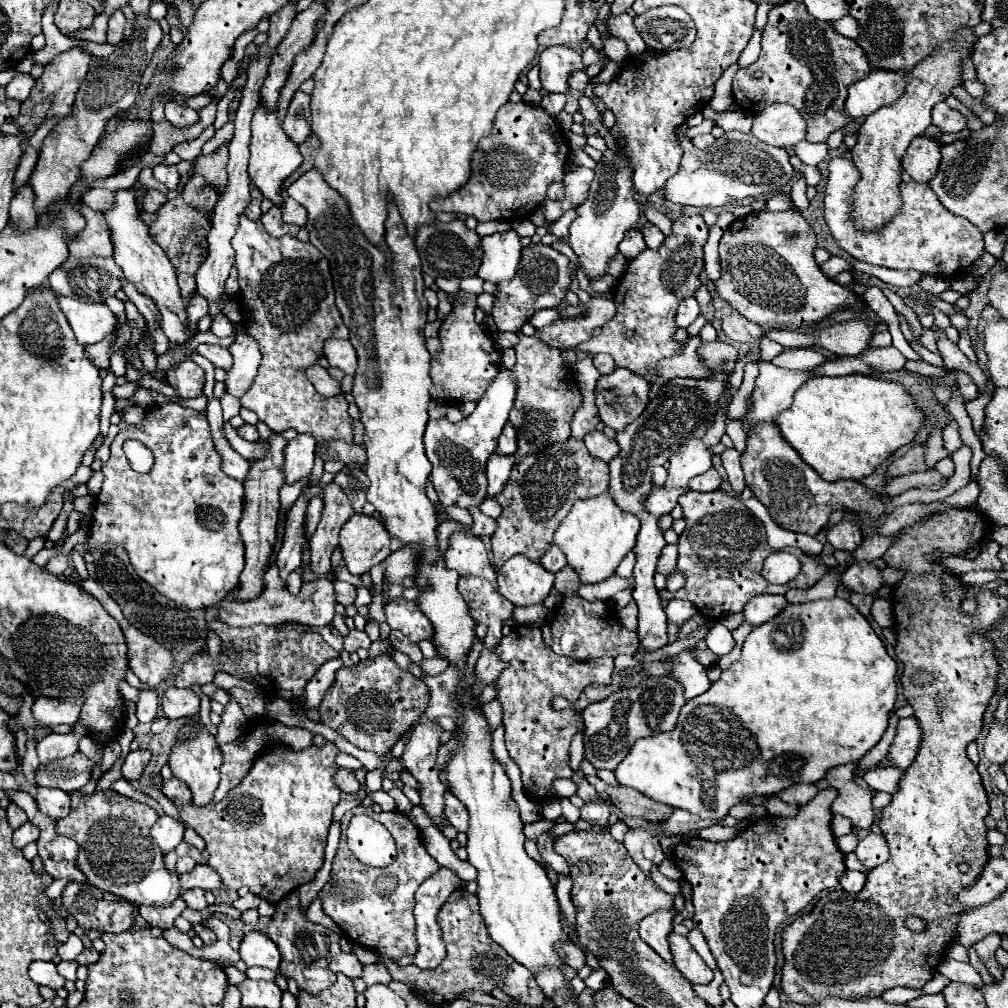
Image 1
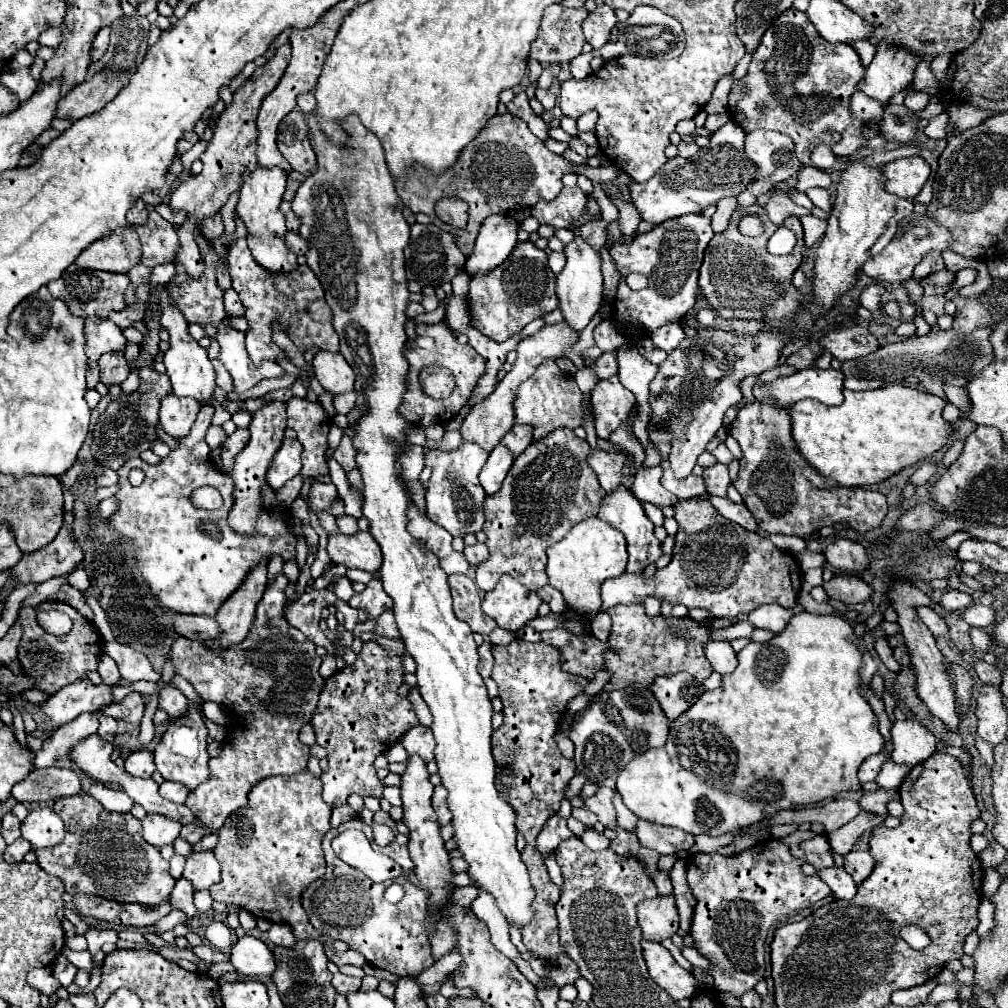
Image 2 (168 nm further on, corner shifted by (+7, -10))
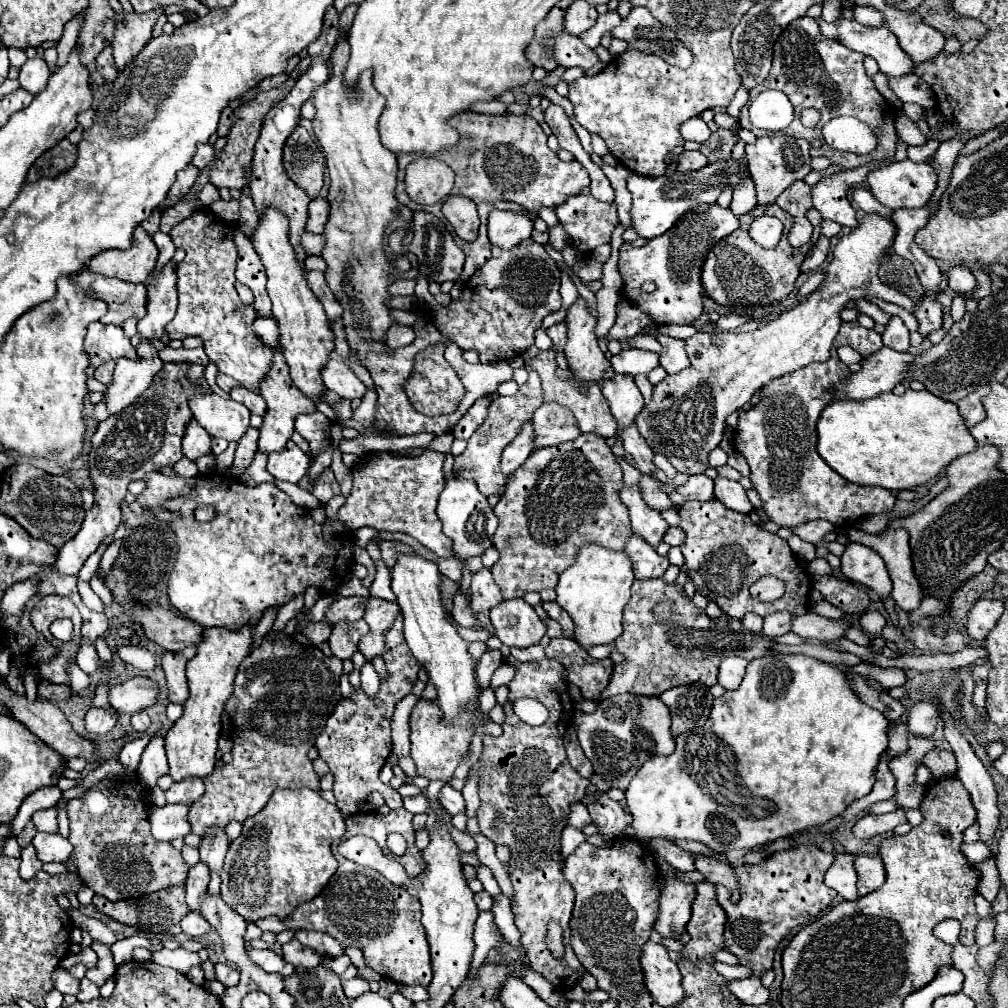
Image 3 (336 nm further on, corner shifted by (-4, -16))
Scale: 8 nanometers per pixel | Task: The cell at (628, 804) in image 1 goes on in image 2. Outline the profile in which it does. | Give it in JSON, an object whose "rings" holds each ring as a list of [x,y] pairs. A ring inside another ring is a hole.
{"rings":[[[645,820],[637,822],[637,838],[641,846],[653,848],[659,854],[673,854],[679,850],[689,850],[695,844],[695,836],[692,834],[685,834],[683,830],[669,828],[669,826],[657,826]]]}

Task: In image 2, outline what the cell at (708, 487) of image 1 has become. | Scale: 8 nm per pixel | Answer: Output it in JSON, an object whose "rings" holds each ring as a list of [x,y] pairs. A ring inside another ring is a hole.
{"rings":[[[667,468],[667,470],[663,472],[663,486],[665,486],[669,492],[673,492],[677,498],[685,498],[685,500],[707,494],[701,476],[689,474],[687,478],[677,478],[671,468]]]}

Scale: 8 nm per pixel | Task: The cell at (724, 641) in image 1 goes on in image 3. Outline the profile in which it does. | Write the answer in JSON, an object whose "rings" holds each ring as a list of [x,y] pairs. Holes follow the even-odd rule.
{"rings":[[[728,656],[720,664],[720,674],[718,674],[718,684],[724,686],[726,690],[736,690],[744,678],[748,662],[740,656]]]}

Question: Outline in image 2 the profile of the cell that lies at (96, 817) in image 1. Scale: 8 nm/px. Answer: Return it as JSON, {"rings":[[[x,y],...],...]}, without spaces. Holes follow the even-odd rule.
{"rings":[[[85,792],[55,800],[53,810],[65,822],[65,840],[61,846],[55,846],[55,850],[39,850],[37,864],[45,872],[59,876],[69,894],[85,892],[145,906],[157,906],[169,898],[175,886],[175,878],[169,874],[169,862],[161,858],[159,848],[143,840],[137,818],[105,810]]]}

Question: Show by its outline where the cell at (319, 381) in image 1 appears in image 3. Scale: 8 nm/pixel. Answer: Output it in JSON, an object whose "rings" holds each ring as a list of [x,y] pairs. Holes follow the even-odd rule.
{"rings":[[[194,212],[170,230],[176,248],[184,248],[186,256],[178,264],[178,312],[166,326],[170,340],[184,340],[186,336],[200,336],[208,358],[218,364],[220,372],[238,380],[244,388],[260,394],[260,382],[272,368],[270,348],[266,348],[250,330],[256,320],[254,306],[244,306],[234,288],[236,246],[232,242],[234,224],[220,222],[208,212]]]}

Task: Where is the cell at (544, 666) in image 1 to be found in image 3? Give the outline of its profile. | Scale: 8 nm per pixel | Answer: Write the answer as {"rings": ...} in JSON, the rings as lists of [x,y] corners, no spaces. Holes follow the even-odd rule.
{"rings":[[[508,656],[506,662],[516,668],[514,678],[508,682],[508,704],[504,706],[506,722],[502,724],[504,732],[498,738],[486,736],[484,750],[480,756],[478,826],[484,836],[494,844],[506,844],[512,850],[508,862],[510,880],[514,884],[514,914],[516,926],[522,932],[522,946],[532,962],[532,968],[540,972],[550,984],[564,992],[578,984],[584,966],[578,962],[576,954],[570,948],[570,916],[574,906],[574,890],[562,874],[560,866],[560,834],[568,820],[570,804],[586,796],[586,786],[590,784],[582,778],[568,762],[564,750],[564,734],[574,720],[574,704],[568,692],[568,670],[558,660],[540,660],[540,662],[520,662],[514,656]],[[518,698],[536,698],[540,700],[550,716],[540,726],[524,724],[512,710],[512,704]],[[496,814],[504,816],[504,822],[494,824]],[[548,922],[560,922],[564,932],[564,956],[554,958],[548,952],[546,934]]]}

